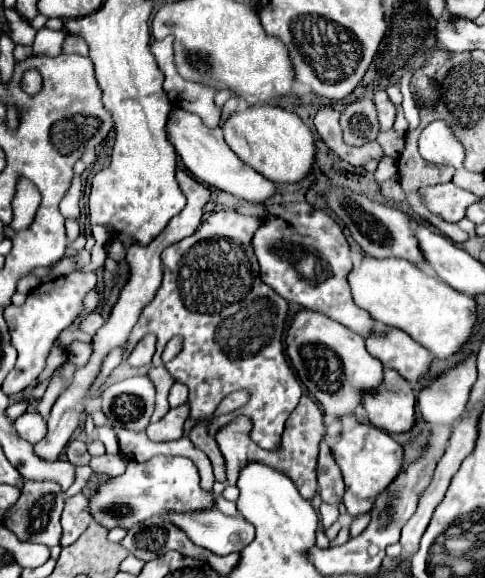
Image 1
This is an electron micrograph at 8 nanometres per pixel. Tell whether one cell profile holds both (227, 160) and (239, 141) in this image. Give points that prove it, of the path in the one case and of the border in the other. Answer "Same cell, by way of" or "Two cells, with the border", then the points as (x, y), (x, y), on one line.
Two cells, with the border (222, 128), (224, 140), (232, 149), (232, 152), (238, 158), (241, 158), (242, 162), (249, 164), (254, 170), (260, 171), (260, 174), (265, 176)

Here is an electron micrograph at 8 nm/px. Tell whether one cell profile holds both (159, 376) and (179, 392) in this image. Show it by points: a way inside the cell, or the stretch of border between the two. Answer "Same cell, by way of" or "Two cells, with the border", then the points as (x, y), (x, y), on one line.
Two cells, with the border (171, 408), (169, 406), (168, 396), (175, 381)

